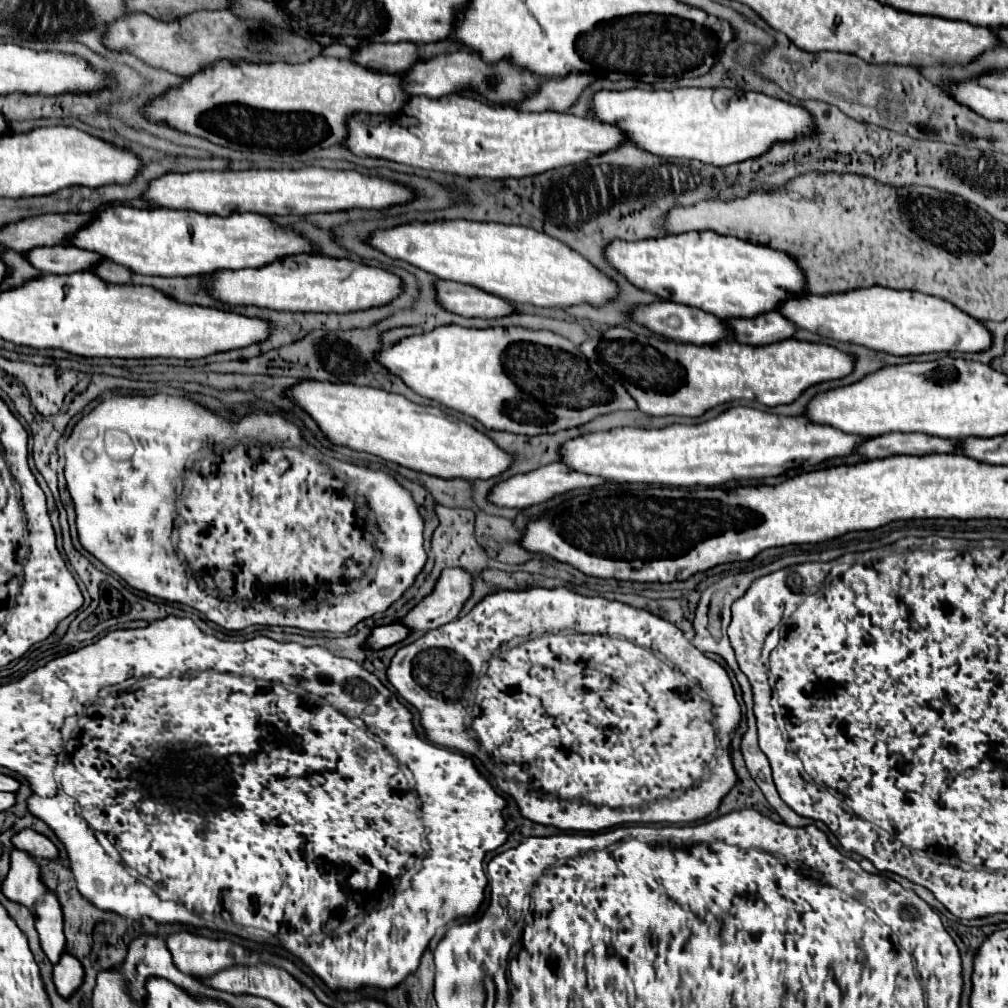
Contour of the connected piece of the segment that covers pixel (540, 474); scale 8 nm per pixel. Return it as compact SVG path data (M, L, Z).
M551 463L551 465L543 467L543 469L535 469L535 471L525 473L525 475L515 475L515 477L511 477L507 481L497 483L495 489L491 491L489 499L495 505L501 505L501 507L519 507L519 509L525 509L525 507L531 507L531 505L539 505L539 503L551 501L553 497L563 495L567 491L597 487L597 485L603 485L603 483L607 483L607 479L595 477L595 475L587 475L587 473L579 473L579 471L571 469L571 467L567 467L565 463Z

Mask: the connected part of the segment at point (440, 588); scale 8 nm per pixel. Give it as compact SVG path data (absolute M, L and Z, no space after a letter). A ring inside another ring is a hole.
M445 569L435 591L425 597L401 623L415 631L431 631L457 619L465 601L471 597L473 581L473 573L467 573L465 569Z

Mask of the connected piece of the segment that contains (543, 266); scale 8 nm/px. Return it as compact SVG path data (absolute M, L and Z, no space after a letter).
M475 221L409 223L375 231L369 243L385 255L403 259L439 279L467 283L513 303L531 303L537 307L573 307L587 303L591 307L603 307L621 295L619 285L611 277L569 245L521 225Z

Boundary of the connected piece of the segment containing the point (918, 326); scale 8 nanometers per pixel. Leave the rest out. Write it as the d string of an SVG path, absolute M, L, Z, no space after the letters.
M885 287L859 289L835 295L795 297L781 305L779 313L793 321L799 329L813 331L821 337L865 345L891 355L921 355L939 351L981 353L993 343L991 331L969 313L943 301L941 297L917 291L895 291Z

